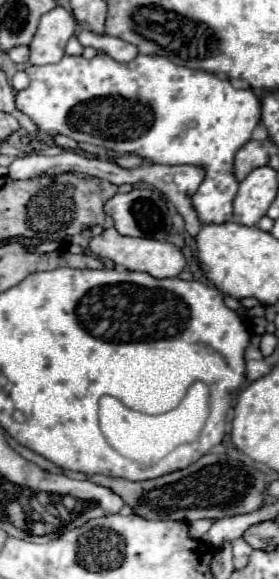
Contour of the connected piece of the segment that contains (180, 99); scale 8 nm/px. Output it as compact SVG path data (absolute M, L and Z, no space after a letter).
M96 54L92 60L84 56L64 56L58 64L28 66L26 72L30 76L30 86L16 94L16 108L38 124L42 142L52 144L54 134L66 134L76 142L96 144L116 154L140 154L154 164L200 166L206 170L206 178L192 198L200 222L222 224L232 220L232 202L238 192L238 182L232 174L234 154L252 138L260 122L260 98L250 88L234 88L228 78L176 66L162 56L144 54L138 54L126 64L114 62L108 54Z

